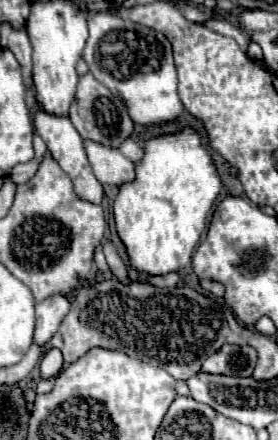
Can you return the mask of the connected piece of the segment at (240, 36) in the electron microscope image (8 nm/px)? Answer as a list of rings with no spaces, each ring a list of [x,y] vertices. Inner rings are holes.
[[[213,18],[207,22],[204,22],[203,25],[207,26],[209,29],[223,34],[224,36],[232,37],[237,41],[239,46],[244,52],[247,52],[247,47],[249,44],[249,37],[244,30],[241,30],[239,27],[234,26],[230,21],[227,21],[222,18]]]

